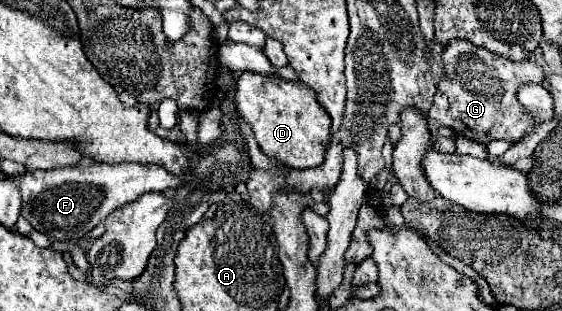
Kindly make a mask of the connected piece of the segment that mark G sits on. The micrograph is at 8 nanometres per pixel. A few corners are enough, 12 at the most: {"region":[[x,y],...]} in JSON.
{"region":[[466,39],[442,53],[428,129],[488,145],[532,129],[516,93],[536,61]]}

